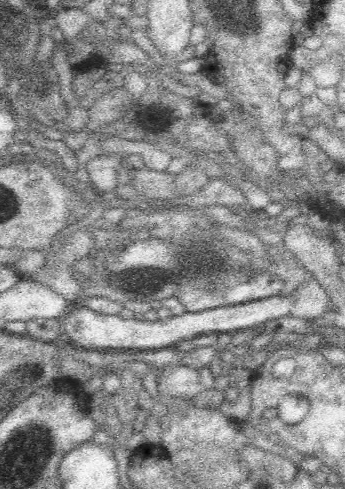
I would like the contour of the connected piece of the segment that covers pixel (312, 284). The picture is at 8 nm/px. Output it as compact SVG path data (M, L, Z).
M310 275L297 287L296 303L290 316L316 321L328 309L328 297L325 289Z

